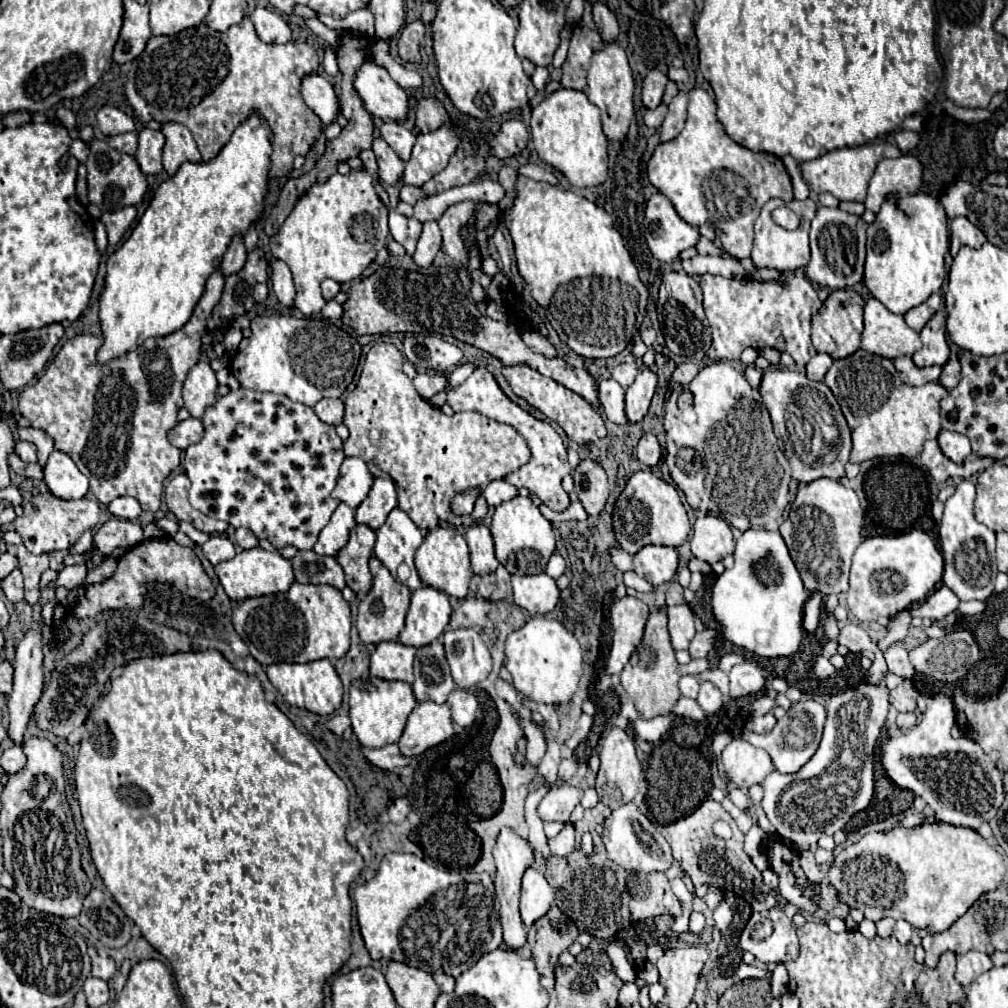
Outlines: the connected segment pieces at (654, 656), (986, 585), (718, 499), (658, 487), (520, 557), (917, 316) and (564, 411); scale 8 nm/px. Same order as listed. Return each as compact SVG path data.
M651 608L647 624L645 624L643 640L631 655L629 663L626 664L620 675L623 688L629 692L628 697L633 700L632 703L622 703L621 695L619 695L620 704L621 706L622 704L632 705L632 708L637 708L643 714L643 718L647 718L647 720L655 718L659 714L669 714L681 696L679 688L677 688L677 682L681 676L683 676L683 668L675 660L675 650L671 646L669 632L667 632L667 608Z
M963 480L957 484L955 494L945 502L945 512L939 522L941 554L945 558L943 584L951 588L959 600L987 600L993 594L997 560L995 560L995 532L979 524L973 516L975 484Z
M729 362L705 366L685 388L695 396L695 420L683 420L677 408L677 396L683 392L681 386L671 392L663 416L667 434L665 462L673 482L683 490L693 510L721 516L741 532L749 528L777 530L789 506L791 470L785 456L781 456L759 390L751 388L745 376Z
M639 470L629 478L625 490L615 502L613 532L619 546L633 556L643 546L649 546L649 544L679 548L687 540L691 532L691 524L679 500L677 490L671 484L667 484L663 478L655 476L651 470Z
M515 496L507 502L501 502L493 512L491 534L495 540L495 556L511 574L523 576L545 572L547 560L555 550L555 534L551 522L539 512L531 498Z
M933 294L929 300L925 300L923 304L911 308L909 312L905 312L905 322L915 330L921 332L923 326L927 324L927 320L937 312L937 308L941 306L941 296Z
M515 364L515 366L503 366L503 378L507 380L507 384L511 386L511 390L527 400L533 408L537 408L545 418L557 422L569 440L577 442L577 444L589 444L589 442L595 442L595 440L601 440L607 436L607 428L605 428L605 422L601 418L601 414L589 404L585 402L579 394L567 390L565 386L557 384L555 380L539 374L535 368L529 368L529 364Z

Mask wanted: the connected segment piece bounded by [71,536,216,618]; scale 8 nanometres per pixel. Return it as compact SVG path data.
M161 536L161 538L147 540L147 542L139 542L125 556L121 556L115 576L99 586L89 586L85 598L79 604L75 604L71 608L71 612L77 618L85 618L85 616L93 616L107 608L139 610L145 600L145 584L151 580L171 582L185 594L194 592L194 598L202 599L202 601L209 601L215 596L216 587L211 578L207 576L207 572L205 572L203 564L199 562L197 554L193 552L193 548L177 544L171 536Z

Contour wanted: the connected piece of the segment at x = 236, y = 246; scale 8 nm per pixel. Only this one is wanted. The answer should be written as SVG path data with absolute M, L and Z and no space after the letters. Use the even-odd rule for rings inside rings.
M235 234L225 256L223 256L223 262L221 262L221 270L225 276L229 274L235 274L243 268L247 260L247 248L245 248L245 242L243 242L243 234Z

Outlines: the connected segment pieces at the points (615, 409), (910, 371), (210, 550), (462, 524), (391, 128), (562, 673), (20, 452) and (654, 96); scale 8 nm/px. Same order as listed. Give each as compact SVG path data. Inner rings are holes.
M613 378L599 382L599 400L607 418L615 424L627 424L625 416L625 388L619 386Z
M895 358L893 360L901 380L909 386L923 386L927 382L937 382L941 374L941 366L929 366L929 368L917 368L911 358Z
M213 534L203 546L201 546L201 550L203 550L203 556L215 566L215 564L219 564L219 562L223 562L223 560L231 560L233 556L235 556L235 546L233 546L233 542L227 538L227 536L217 536L217 534Z
M379 342L375 344L367 358L357 382L357 388L345 400L345 426L349 428L349 438L343 442L345 456L363 458L373 476L389 476L397 488L399 508L421 528L431 530L441 524L453 526L457 530L469 528L473 522L481 520L487 514L487 502L483 496L477 498L475 510L469 516L455 516L449 508L451 498L469 488L485 488L491 480L499 480L515 468L523 466L529 460L529 450L525 440L517 434L517 430L509 424L499 424L489 420L477 412L457 412L453 416L445 416L439 408L433 408L431 402L423 400L413 388L411 380L401 370L403 354L393 346Z
M385 122L381 126L381 136L383 140L395 150L395 154L407 162L409 156L411 156L411 150L413 150L413 140L415 140L415 134L409 132L403 124L397 124L397 122Z
M533 616L523 628L511 632L505 642L507 670L513 676L513 686L525 698L545 704L561 704L571 700L577 682L583 674L583 652L577 638L557 620Z
M17 442L15 454L17 454L23 462L37 462L37 446L31 444L31 442Z
M651 70L647 74L647 78L643 82L643 104L647 108L657 108L661 104L667 82L669 82L669 78L659 70Z

